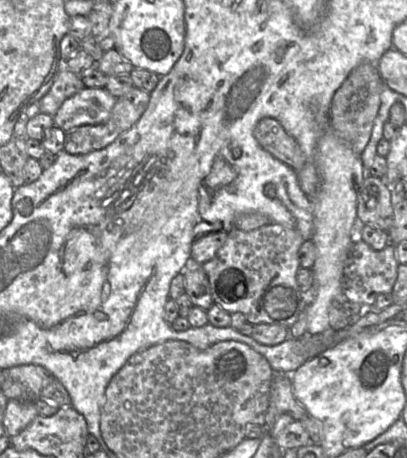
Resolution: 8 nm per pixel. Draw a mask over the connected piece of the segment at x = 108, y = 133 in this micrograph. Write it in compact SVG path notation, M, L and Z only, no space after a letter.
M132 87L116 99L106 122L83 125L66 132L64 151L72 155L87 155L106 148L138 123L149 102L148 92Z

